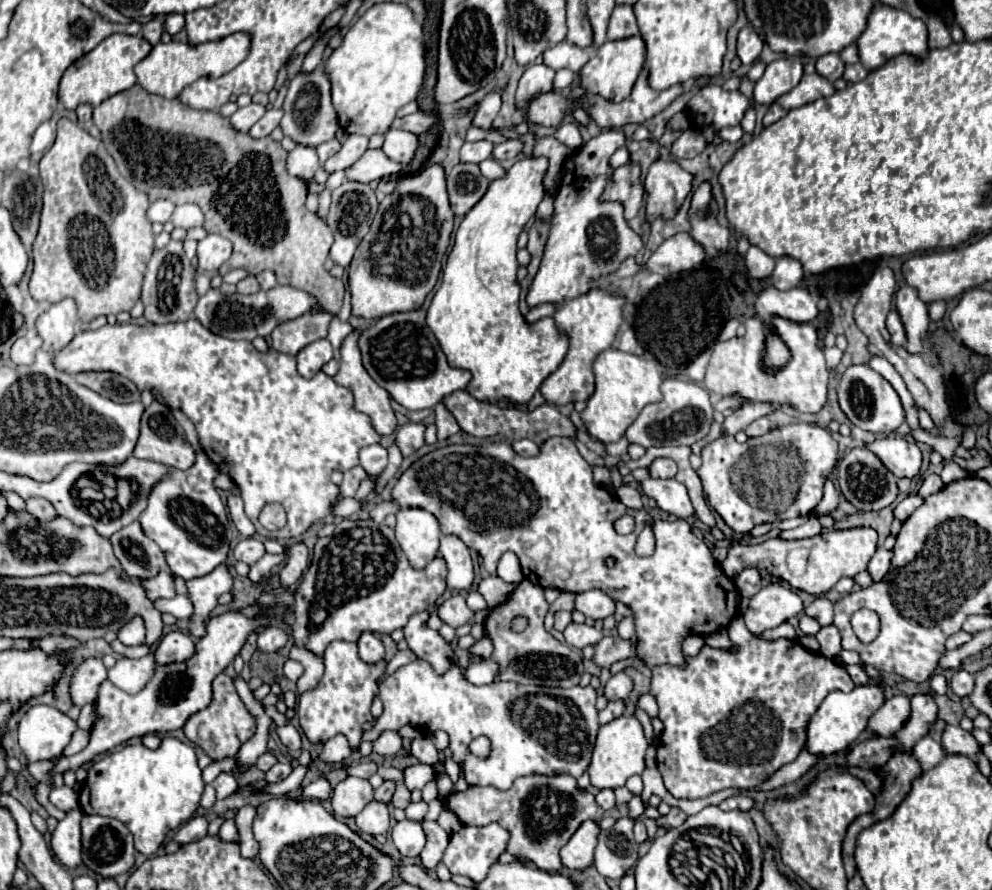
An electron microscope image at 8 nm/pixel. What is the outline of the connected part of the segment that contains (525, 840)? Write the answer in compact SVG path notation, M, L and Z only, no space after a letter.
M568 774L518 778L510 790L468 786L466 792L452 792L448 796L448 806L462 824L486 826L498 822L504 826L510 832L508 852L522 856L526 862L532 862L546 872L558 872L562 868L558 852L584 820L598 822L604 816L604 810L596 804L594 796L580 790L576 780Z

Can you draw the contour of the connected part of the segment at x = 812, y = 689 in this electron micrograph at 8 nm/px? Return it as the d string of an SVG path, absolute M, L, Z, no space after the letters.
M738 614L730 626L728 636L732 640L730 650L704 646L696 656L686 656L684 666L654 666L650 692L658 702L658 718L664 722L660 734L656 764L664 778L666 790L674 798L706 798L724 788L754 788L774 774L782 764L792 762L804 742L806 728L822 700L832 690L850 692L854 682L848 672L824 658L812 654L798 642L790 640L764 640L746 630L744 618Z

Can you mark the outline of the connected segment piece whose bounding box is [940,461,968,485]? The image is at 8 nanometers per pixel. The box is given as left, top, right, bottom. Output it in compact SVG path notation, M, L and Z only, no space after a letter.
M950 461L951 466L954 466L954 468L957 468L957 469L945 469L944 467L944 469L942 469L940 473L940 477L945 485L949 484L952 481L963 479L968 474L967 472L965 472L965 470L959 468L958 465L955 467L955 464L952 464L952 463L953 462Z

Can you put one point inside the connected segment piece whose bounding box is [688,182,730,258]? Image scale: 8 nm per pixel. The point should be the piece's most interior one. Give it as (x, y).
(714, 238)

